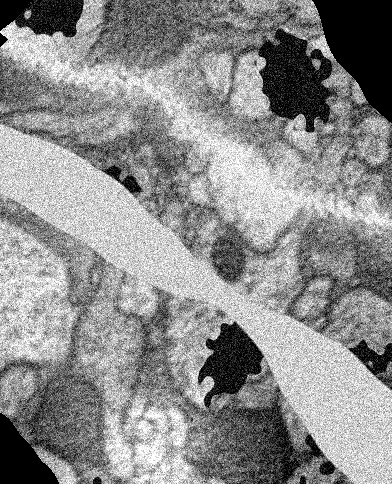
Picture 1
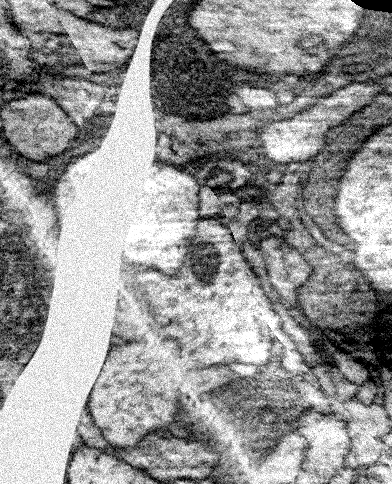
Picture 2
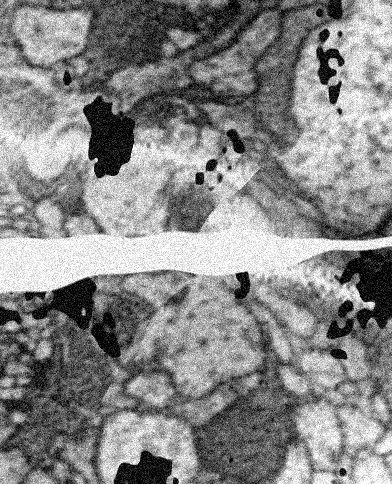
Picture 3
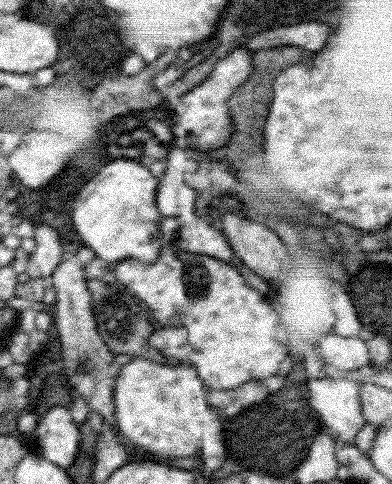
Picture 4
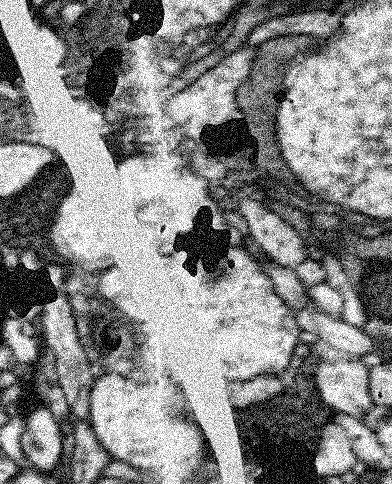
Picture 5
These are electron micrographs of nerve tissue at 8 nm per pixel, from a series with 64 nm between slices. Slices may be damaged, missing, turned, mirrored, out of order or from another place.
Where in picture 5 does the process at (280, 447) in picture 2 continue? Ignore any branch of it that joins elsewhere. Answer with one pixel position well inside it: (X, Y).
(334, 458)

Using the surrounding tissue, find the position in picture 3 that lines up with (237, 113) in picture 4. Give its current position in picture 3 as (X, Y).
(258, 75)

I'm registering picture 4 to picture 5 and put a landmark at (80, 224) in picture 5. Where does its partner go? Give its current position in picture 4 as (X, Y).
(98, 211)

